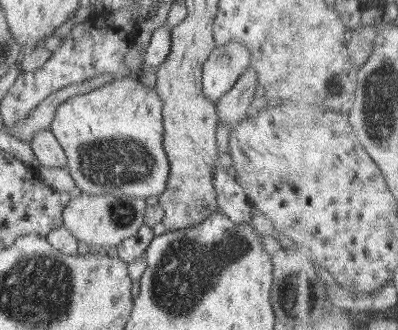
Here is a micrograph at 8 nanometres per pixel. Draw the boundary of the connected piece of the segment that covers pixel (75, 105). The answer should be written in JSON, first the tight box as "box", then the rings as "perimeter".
{"box":[50,78,170,196],"perimeter":[[[123,78],[113,80],[88,93],[70,97],[56,109],[52,119],[50,131],[57,138],[57,142],[67,157],[67,167],[71,177],[77,186],[77,191],[93,195],[107,195],[117,192],[120,186],[130,184],[132,190],[138,184],[138,196],[160,196],[168,177],[170,176],[170,164],[163,150],[163,114],[160,95],[155,90],[144,86],[138,78]]]}

